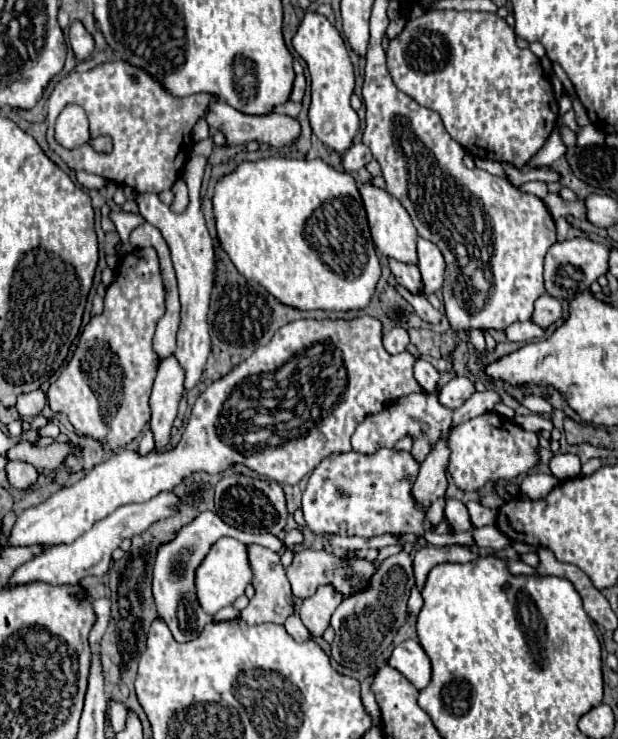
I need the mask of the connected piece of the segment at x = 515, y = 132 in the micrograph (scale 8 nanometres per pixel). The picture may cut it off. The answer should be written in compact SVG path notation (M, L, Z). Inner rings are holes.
M426 11L424 15L410 19L404 31L388 43L386 59L396 87L418 105L436 111L450 137L474 157L524 167L546 143L558 119L558 103L538 57L530 49L520 49L516 45L514 29L498 13Z

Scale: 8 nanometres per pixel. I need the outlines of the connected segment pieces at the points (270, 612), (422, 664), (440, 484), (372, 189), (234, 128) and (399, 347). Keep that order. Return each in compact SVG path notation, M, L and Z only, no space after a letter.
M248 545L248 559L250 559L252 571L254 571L252 585L256 589L256 595L250 599L248 607L242 611L240 617L250 625L258 625L258 623L266 623L266 621L282 625L286 621L286 617L294 613L294 597L290 591L290 581L286 577L286 569L280 563L280 555L272 549L260 547L260 545Z
M416 639L396 645L388 665L400 671L416 689L424 689L430 683L430 659Z
M440 437L436 443L432 443L432 449L424 463L420 465L418 479L414 481L412 495L424 509L430 507L430 503L438 497L442 497L448 489L448 461L450 461L450 447L446 437Z
M364 183L360 185L360 195L364 201L364 209L368 215L368 223L370 223L370 233L372 233L372 241L378 247L378 251L384 257L392 257L404 263L416 263L416 239L418 233L412 225L412 219L408 215L408 211L400 205L400 201L396 197L392 197L386 189L380 189L372 183Z
M212 103L204 115L204 119L208 121L210 127L220 129L228 143L248 143L252 139L260 141L260 143L268 143L274 147L284 147L290 145L298 133L300 133L300 125L296 119L290 119L286 115L278 115L278 113L268 113L268 115L246 115L234 107L230 107L228 103Z
M394 327L390 333L384 335L384 347L388 353L402 353L410 343L408 331L404 327Z

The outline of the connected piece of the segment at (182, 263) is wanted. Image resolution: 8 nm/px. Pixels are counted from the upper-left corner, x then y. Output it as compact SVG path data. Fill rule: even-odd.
M194 155L188 159L186 167L186 185L190 191L190 205L182 215L176 215L170 211L160 201L158 194L155 193L138 193L136 203L140 215L156 225L166 239L170 253L172 253L172 263L176 269L178 277L178 289L180 289L180 303L182 303L182 321L178 329L178 347L174 351L176 359L186 371L186 381L184 387L192 389L204 369L206 357L210 353L210 333L208 333L208 323L206 323L206 313L208 313L208 303L210 303L210 293L214 287L214 275L216 275L216 265L214 265L214 243L212 237L206 229L204 215L200 211L200 185L202 185L202 175L208 159L204 155Z

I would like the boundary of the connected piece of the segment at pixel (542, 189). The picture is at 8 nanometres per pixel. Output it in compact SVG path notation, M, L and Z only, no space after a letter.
M544 181L524 183L520 189L522 189L522 191L526 191L526 193L532 193L532 195L536 195L536 197L546 197L546 195L548 195L548 187L546 187L546 183L544 183Z

